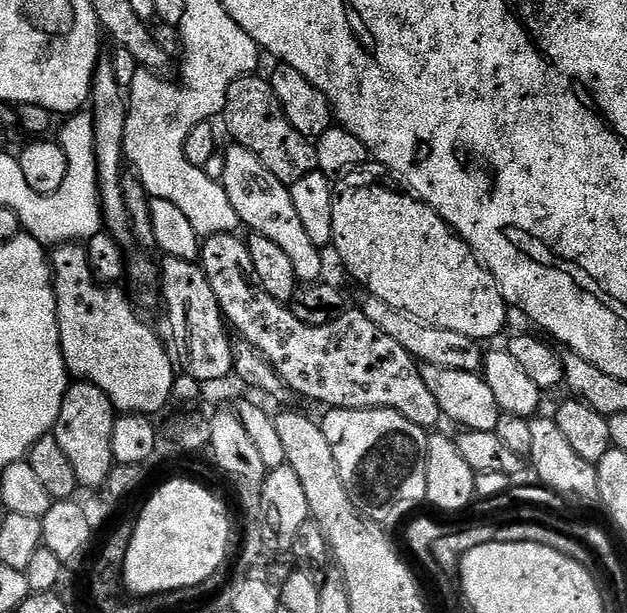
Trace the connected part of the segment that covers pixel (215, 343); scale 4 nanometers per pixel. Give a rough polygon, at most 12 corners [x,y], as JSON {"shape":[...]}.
{"shape":[[165,257],[160,298],[188,374],[233,375],[234,344],[200,262]]}

